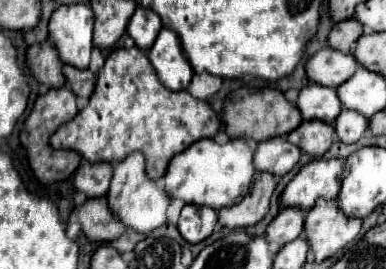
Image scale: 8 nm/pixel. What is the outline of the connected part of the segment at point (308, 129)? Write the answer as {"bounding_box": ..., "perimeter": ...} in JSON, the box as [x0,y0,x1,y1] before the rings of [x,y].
{"bounding_box":[288,119,334,157],"perimeter":[[[318,119],[302,121],[294,131],[288,133],[288,141],[312,157],[322,157],[330,149],[332,137],[334,127]]]}

